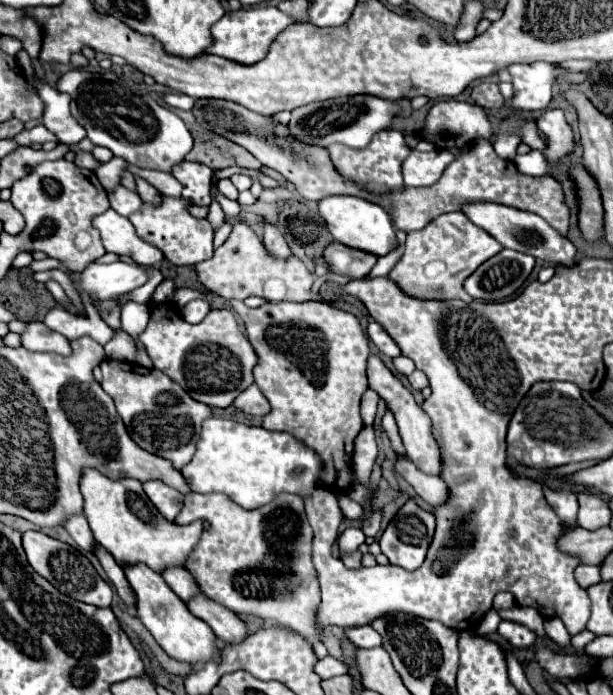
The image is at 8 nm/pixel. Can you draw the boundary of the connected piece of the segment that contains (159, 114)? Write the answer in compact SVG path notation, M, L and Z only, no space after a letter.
M72 69L60 77L56 89L72 97L70 111L88 131L88 139L94 145L110 149L114 155L124 157L136 167L172 173L172 169L180 165L192 149L192 135L180 117L156 103L156 99L142 89L142 85L132 81L126 83L126 79L112 71L92 73Z

